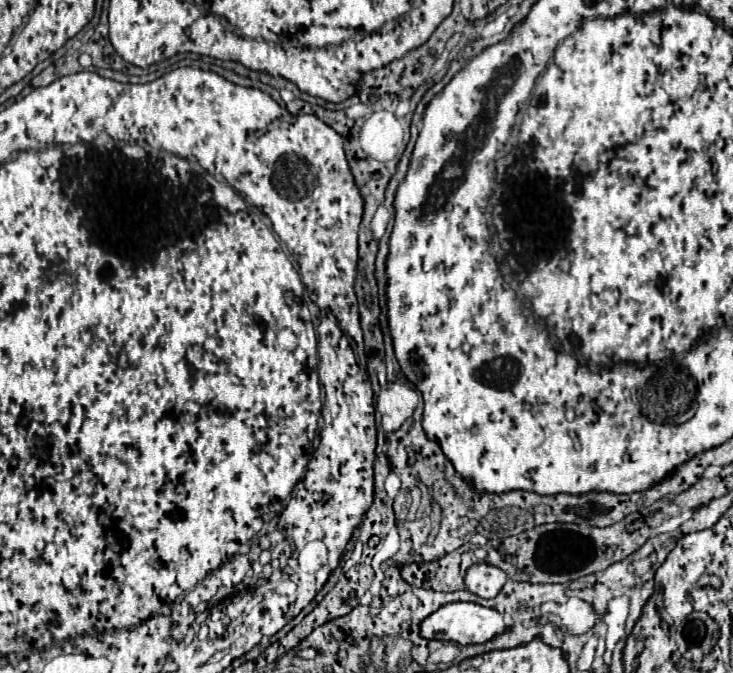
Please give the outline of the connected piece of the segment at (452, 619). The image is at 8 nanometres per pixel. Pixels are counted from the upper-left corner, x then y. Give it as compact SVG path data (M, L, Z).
M453 602L447 606L441 606L435 614L423 620L421 624L421 636L431 640L445 640L445 642L455 642L461 646L467 644L485 644L487 640L493 640L495 636L507 632L509 624L505 622L503 614L493 610L493 608L483 608L473 602Z

